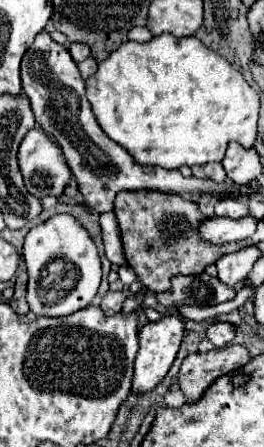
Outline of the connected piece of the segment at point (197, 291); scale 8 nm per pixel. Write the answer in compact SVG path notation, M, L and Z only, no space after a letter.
M207 273L199 275L175 275L171 279L171 289L165 293L157 293L157 301L169 309L181 305L199 305L209 307L223 301L231 301L235 297L235 289L223 285L217 277Z

